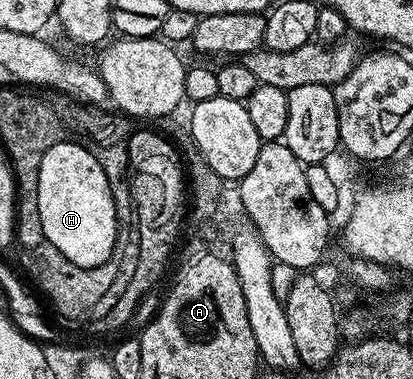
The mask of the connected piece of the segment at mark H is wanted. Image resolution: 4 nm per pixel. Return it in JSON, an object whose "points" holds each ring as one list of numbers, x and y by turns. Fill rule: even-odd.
{"points":[[79,141,55,142,42,156,40,170,36,173,36,213,42,220,42,232,46,232,46,240,50,240,50,244,54,244,54,248,58,248,66,260,82,268,94,268,113,257,112,249,116,246,115,201,117,199,102,164]]}

